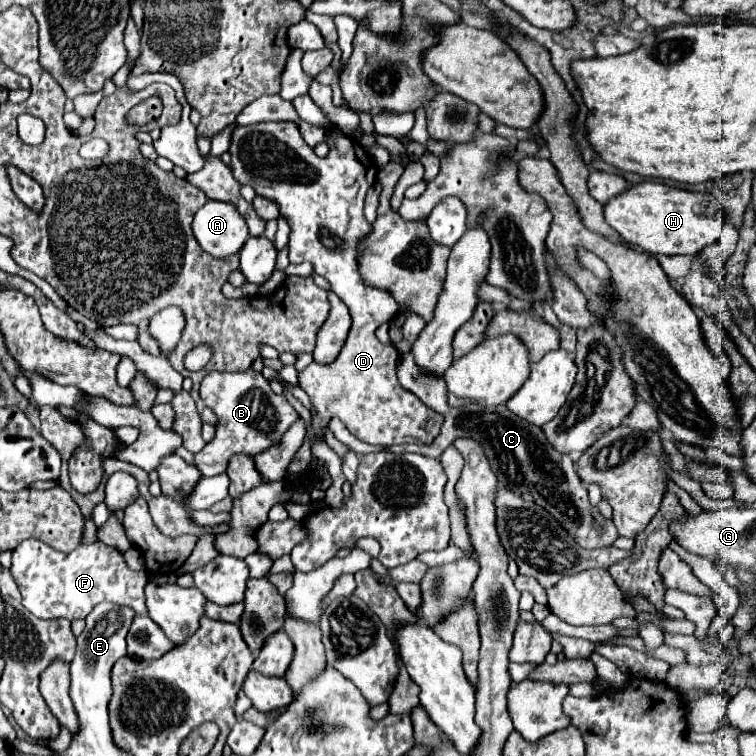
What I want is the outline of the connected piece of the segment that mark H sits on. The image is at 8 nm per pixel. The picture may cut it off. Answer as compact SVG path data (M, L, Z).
M591 171L589 193L599 203L605 205L605 221L631 245L639 245L639 249L655 255L697 255L703 247L719 239L723 227L723 213L717 207L717 201L711 193L693 193L677 187L669 187L657 181L643 181L637 185L629 185L627 193L625 179L615 173Z

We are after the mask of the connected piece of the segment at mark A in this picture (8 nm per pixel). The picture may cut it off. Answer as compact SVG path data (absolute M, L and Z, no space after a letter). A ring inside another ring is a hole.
M209 199L193 217L193 235L209 255L227 257L243 247L249 229L235 205Z

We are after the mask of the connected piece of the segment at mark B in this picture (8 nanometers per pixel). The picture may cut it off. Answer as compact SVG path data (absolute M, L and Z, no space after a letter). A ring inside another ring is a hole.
M247 369L243 373L211 371L203 377L199 393L203 403L219 419L215 425L213 441L207 443L195 455L195 465L205 477L225 473L227 461L233 453L245 451L249 455L257 455L267 447L275 445L281 435L289 429L289 425L299 417L299 413L289 405L285 395L275 395L269 387L269 381L253 369Z

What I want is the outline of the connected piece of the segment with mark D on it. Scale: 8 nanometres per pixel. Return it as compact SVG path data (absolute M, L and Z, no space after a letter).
M257 123L257 125L247 125L247 127L237 127L237 129L233 131L231 147L229 147L233 177L235 177L241 185L251 185L251 187L255 189L257 195L263 195L263 197L267 197L267 199L277 201L279 207L281 207L281 215L287 217L287 221L289 221L289 225L291 225L291 237L289 237L289 261L291 261L291 263L303 263L303 261L309 261L309 263L313 265L315 273L319 273L321 277L325 277L325 279L329 281L331 289L333 289L333 291L339 295L339 299L347 305L349 315L351 315L351 319L353 319L353 325L351 325L351 329L349 329L347 341L345 341L341 353L337 355L337 359L335 359L333 363L329 363L329 365L319 365L319 363L313 361L307 369L303 369L303 371L299 373L299 387L309 395L311 405L313 405L313 407L311 407L311 427L313 427L313 435L307 435L307 437L305 437L305 443L301 445L301 449L297 451L297 455L293 457L293 461L307 461L307 463L311 463L311 459L313 459L313 451L311 451L313 441L315 441L315 439L323 439L323 429L327 427L327 423L329 423L333 417L339 417L339 419L345 423L345 427L349 429L350 433L358 437L360 440L367 441L367 443L373 445L385 445L385 447L391 447L391 445L403 445L403 443L425 443L425 445L429 445L431 441L435 441L435 437L439 435L439 431L441 431L441 427L443 427L443 415L439 415L439 413L435 413L433 409L429 409L421 399L417 399L413 393L409 393L407 389L403 389L403 387L399 385L399 381L397 381L397 361L399 361L399 353L397 353L397 349L391 349L391 347L383 345L383 343L375 337L377 327L383 325L383 323L387 323L387 321L391 321L391 319L399 313L399 305L395 305L395 299L393 299L387 291L383 291L383 289L371 289L371 285L367 285L367 283L361 281L359 261L357 261L359 241L363 241L363 237L367 237L367 233L371 233L371 225L369 225L369 223L365 221L365 217L363 217L363 199L365 199L367 189L377 181L377 165L371 161L371 157L369 157L369 153L365 151L365 147L361 147L359 141L355 141L355 139L351 139L351 137L345 137L339 127L330 130L326 136L327 145L329 145L329 153L327 153L327 157L317 157L317 155L313 153L313 149L303 141L303 137L301 137L301 133L299 133L299 129L297 129L295 123Z

